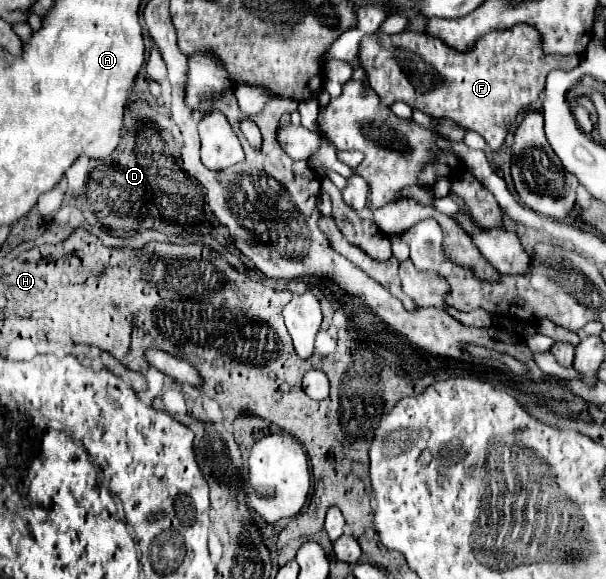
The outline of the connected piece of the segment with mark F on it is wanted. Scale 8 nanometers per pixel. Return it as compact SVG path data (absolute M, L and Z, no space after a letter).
M527 24L487 32L467 52L457 52L427 32L405 30L393 36L377 32L363 36L359 60L369 86L383 104L391 106L399 100L433 120L451 120L465 130L481 134L491 150L501 148L517 114L539 98L549 70L573 70L579 64L579 56L547 56L541 48L539 32Z

